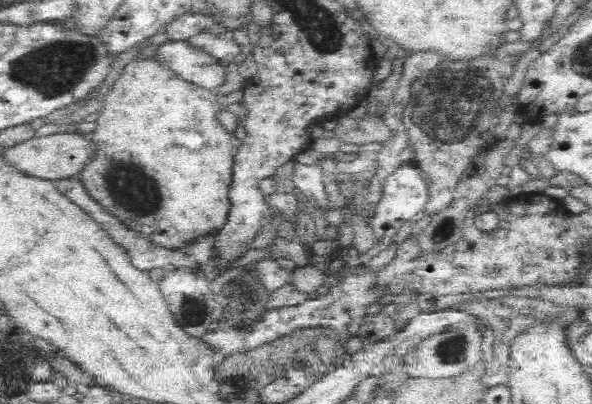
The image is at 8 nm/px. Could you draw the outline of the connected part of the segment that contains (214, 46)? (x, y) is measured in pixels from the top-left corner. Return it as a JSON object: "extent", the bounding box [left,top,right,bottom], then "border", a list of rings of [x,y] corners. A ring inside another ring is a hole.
{"extent":[188,29,240,66],"border":[[[230,29],[217,35],[201,32],[189,38],[188,42],[211,57],[220,59],[223,66],[232,64],[233,59],[240,54],[240,45],[233,38],[233,31]]]}

